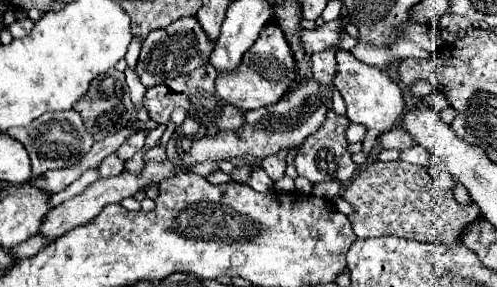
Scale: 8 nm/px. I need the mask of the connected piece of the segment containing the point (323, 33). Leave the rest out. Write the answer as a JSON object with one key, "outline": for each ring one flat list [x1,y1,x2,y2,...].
{"outline":[[340,19,324,23,322,27,316,27,312,31,300,31,298,37,306,53,318,53,338,45,338,39,340,39,338,31,340,31]]}

